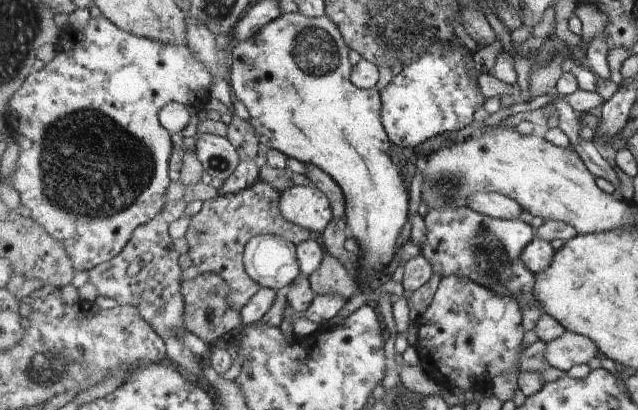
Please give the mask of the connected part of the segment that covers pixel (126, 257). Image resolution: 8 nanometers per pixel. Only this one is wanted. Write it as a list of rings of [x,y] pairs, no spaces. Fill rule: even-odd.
[[[156,217],[134,231],[132,239],[120,255],[89,270],[88,281],[96,287],[98,295],[112,298],[120,306],[137,307],[143,318],[165,339],[168,362],[196,383],[197,378],[204,375],[204,365],[201,364],[204,355],[199,356],[186,347],[180,335],[180,331],[186,330],[186,302],[182,290],[183,270],[178,263],[181,253],[175,247],[174,240],[170,237],[168,223]]]

